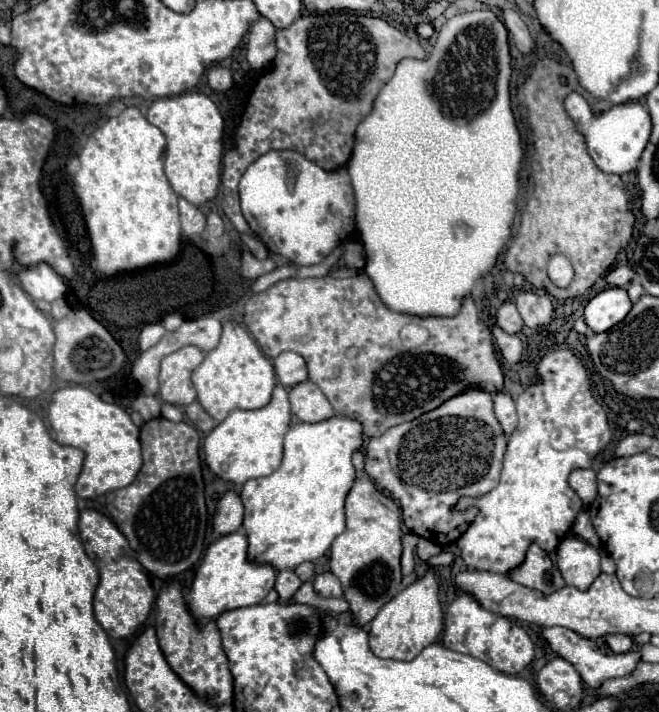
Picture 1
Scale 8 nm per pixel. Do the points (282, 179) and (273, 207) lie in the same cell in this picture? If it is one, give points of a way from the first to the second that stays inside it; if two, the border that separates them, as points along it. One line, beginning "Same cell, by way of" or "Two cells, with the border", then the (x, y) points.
Same cell, by way of (278, 193)

